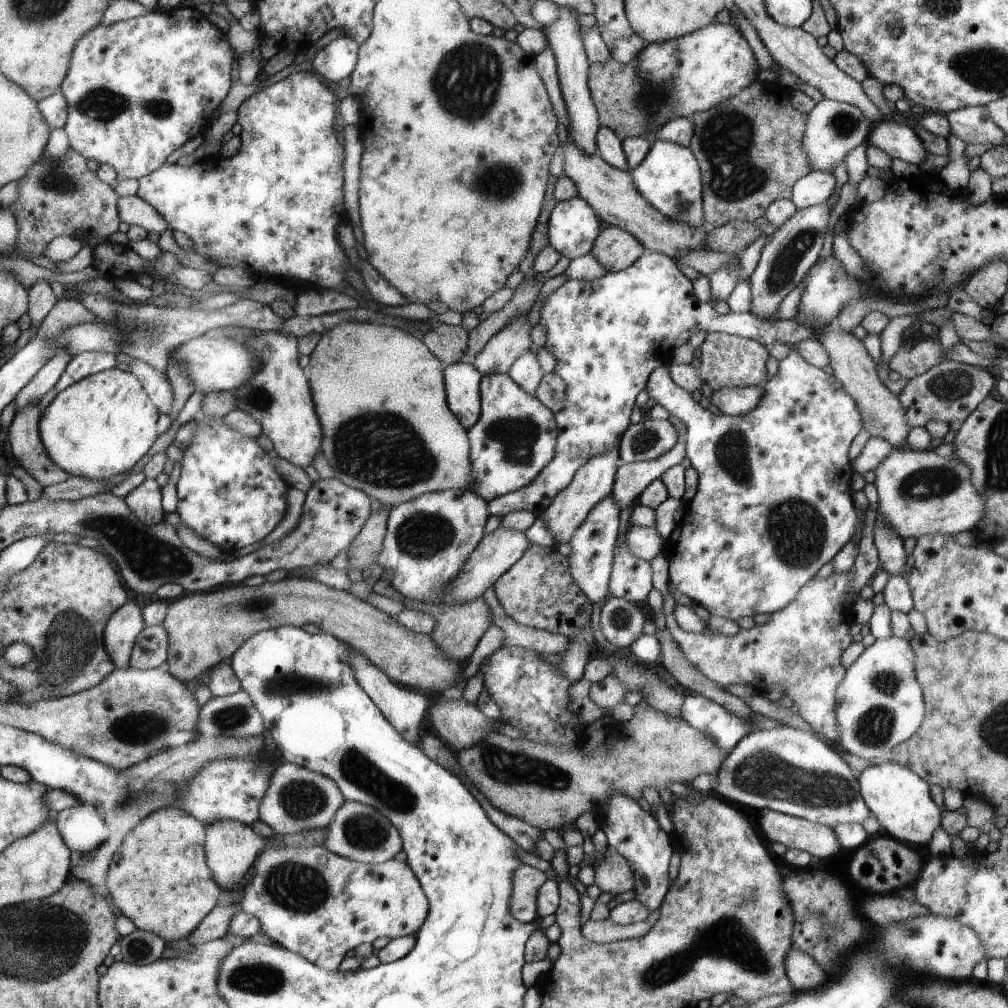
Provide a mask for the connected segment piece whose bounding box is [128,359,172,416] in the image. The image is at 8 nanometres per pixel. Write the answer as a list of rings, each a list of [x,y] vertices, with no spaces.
[[[133,359],[128,364],[131,374],[135,374],[143,386],[149,400],[156,406],[159,415],[169,416],[172,405],[172,388],[160,372],[140,359]]]

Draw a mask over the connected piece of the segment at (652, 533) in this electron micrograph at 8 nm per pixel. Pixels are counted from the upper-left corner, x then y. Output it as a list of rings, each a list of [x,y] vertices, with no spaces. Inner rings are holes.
[[[632,526],[626,534],[626,543],[633,556],[643,560],[651,560],[657,554],[664,554],[664,541],[654,526]]]

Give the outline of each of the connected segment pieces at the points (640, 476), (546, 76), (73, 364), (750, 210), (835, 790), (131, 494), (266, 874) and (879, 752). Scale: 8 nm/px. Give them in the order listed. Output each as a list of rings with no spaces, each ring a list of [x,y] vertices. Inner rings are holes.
[[[677,440],[671,450],[652,461],[622,463],[617,467],[612,488],[612,497],[616,500],[618,509],[635,506],[641,491],[668,468],[681,463],[685,456],[686,444],[683,440]]]
[[[544,36],[543,50],[536,54],[536,68],[539,70],[540,76],[543,78],[544,87],[547,89],[548,96],[551,98],[551,103],[554,106],[556,118],[561,122],[561,126],[568,128],[568,118],[564,107],[563,99],[558,87],[558,78],[556,75],[556,60]]]
[[[85,351],[73,357],[62,374],[61,380],[43,397],[42,414],[55,400],[55,397],[67,387],[79,382],[86,376],[107,369],[114,369],[117,364],[119,364],[119,358],[117,358],[116,351]]]
[[[757,79],[753,80],[747,87],[743,87],[735,96],[732,96],[729,100],[724,100],[723,103],[716,104],[715,107],[704,111],[697,111],[691,115],[689,119],[695,125],[695,134],[692,136],[690,145],[688,146],[695,154],[696,160],[700,165],[700,175],[702,176],[703,186],[703,216],[704,224],[708,227],[720,227],[722,224],[731,221],[749,221],[757,220],[765,212],[765,209],[774,200],[777,199],[789,199],[792,195],[792,188],[795,186],[797,180],[803,178],[812,170],[812,161],[808,159],[803,146],[804,136],[804,122],[807,118],[805,113],[793,108],[790,103],[791,92],[789,88],[782,84],[765,84]]]
[[[784,725],[772,729],[755,729],[742,736],[727,753],[723,765],[713,777],[712,789],[723,800],[727,799],[747,811],[772,810],[833,827],[841,823],[861,824],[871,815],[870,810],[863,804],[863,797],[857,792],[857,781],[855,776],[851,776],[851,768],[841,760],[835,750],[827,746],[827,742],[823,744],[811,734]]]
[[[145,479],[137,487],[132,488],[125,496],[125,504],[146,525],[156,525],[162,520],[160,486],[155,479]]]
[[[321,845],[314,847],[283,847],[265,849],[253,860],[252,874],[244,887],[238,906],[259,921],[261,934],[275,945],[301,955],[325,970],[335,970],[347,950],[379,937],[394,939],[417,932],[428,914],[428,900],[412,869],[394,859],[372,865],[329,852]]]
[[[889,635],[875,639],[865,647],[856,662],[845,671],[843,681],[836,688],[835,711],[840,728],[840,739],[837,742],[840,750],[870,762],[889,761],[892,748],[915,734],[923,720],[923,689],[916,680],[915,653],[908,640]]]

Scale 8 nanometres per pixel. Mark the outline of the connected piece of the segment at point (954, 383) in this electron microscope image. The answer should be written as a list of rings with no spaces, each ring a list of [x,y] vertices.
[[[941,361],[912,379],[909,378],[896,396],[904,408],[905,420],[909,426],[924,428],[931,421],[947,424],[953,420],[964,421],[977,403],[989,394],[993,382],[995,380],[987,368]]]

